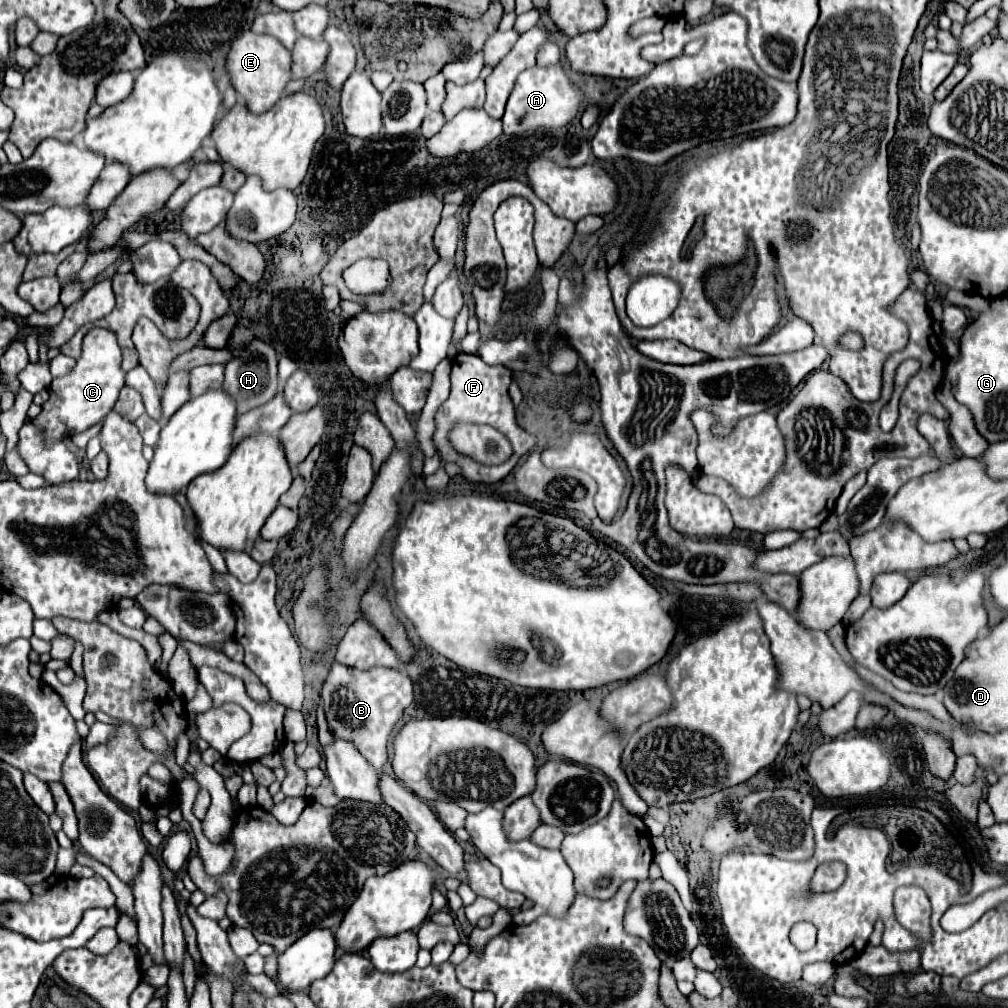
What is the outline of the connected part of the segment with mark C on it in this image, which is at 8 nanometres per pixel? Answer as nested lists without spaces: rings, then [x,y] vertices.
[[[92,329],[82,343],[82,357],[76,361],[76,367],[70,375],[56,377],[50,385],[50,399],[42,405],[42,413],[32,419],[40,431],[44,431],[44,439],[48,443],[56,443],[56,439],[66,439],[74,433],[82,433],[88,427],[112,411],[120,389],[124,387],[124,371],[120,367],[122,351],[116,343],[116,335],[106,329]]]

